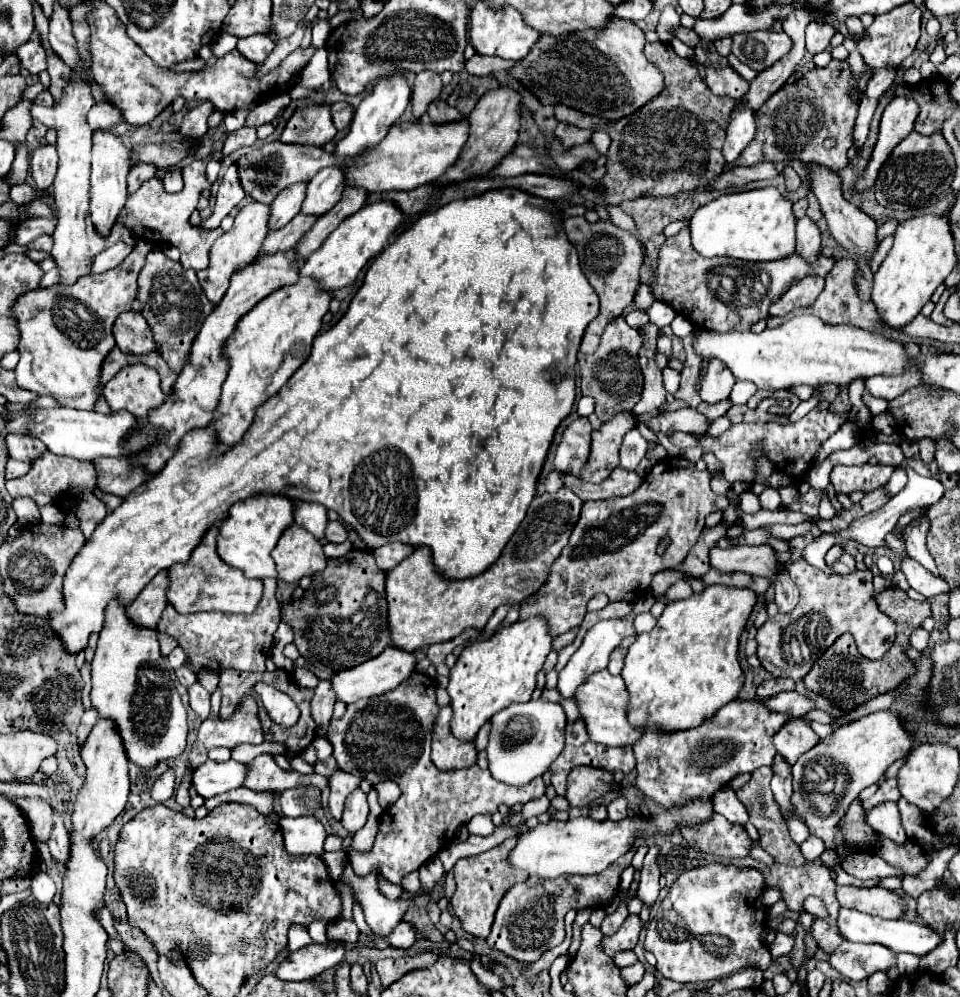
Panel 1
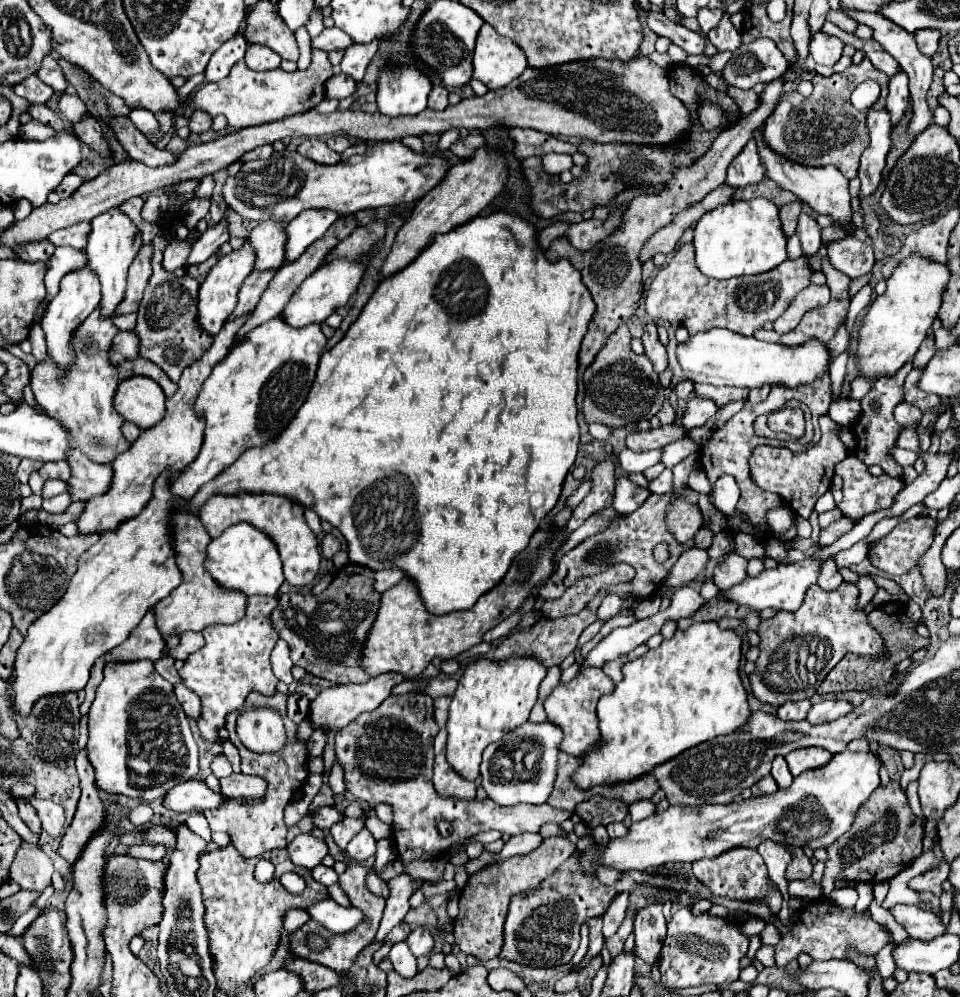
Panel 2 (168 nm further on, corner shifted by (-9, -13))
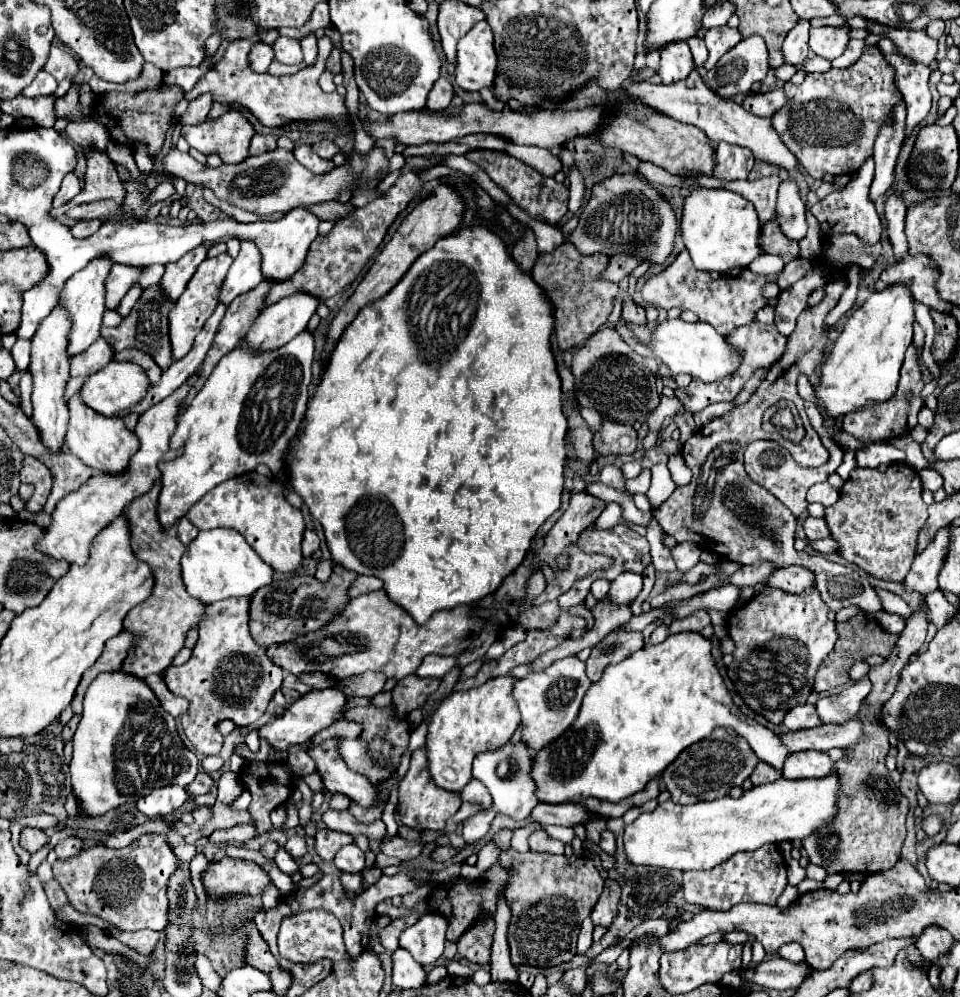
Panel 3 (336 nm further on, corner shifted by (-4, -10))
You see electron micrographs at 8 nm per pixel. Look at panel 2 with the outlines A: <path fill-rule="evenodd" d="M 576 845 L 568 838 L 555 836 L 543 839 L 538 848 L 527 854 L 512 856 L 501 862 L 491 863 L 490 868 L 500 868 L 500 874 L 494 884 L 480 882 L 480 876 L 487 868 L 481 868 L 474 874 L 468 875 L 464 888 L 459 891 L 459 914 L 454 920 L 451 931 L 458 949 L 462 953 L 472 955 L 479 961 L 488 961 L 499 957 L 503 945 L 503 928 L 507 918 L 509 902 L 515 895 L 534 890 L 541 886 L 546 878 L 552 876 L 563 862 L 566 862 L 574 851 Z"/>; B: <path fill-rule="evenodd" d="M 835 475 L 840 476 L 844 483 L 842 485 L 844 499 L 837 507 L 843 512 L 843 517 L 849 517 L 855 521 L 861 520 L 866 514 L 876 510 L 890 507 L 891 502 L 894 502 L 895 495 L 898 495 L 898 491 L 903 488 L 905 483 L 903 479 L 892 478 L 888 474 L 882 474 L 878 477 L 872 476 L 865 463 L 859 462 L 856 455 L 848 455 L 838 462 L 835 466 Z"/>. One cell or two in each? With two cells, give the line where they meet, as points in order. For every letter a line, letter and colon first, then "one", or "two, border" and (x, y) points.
A: one
B: one

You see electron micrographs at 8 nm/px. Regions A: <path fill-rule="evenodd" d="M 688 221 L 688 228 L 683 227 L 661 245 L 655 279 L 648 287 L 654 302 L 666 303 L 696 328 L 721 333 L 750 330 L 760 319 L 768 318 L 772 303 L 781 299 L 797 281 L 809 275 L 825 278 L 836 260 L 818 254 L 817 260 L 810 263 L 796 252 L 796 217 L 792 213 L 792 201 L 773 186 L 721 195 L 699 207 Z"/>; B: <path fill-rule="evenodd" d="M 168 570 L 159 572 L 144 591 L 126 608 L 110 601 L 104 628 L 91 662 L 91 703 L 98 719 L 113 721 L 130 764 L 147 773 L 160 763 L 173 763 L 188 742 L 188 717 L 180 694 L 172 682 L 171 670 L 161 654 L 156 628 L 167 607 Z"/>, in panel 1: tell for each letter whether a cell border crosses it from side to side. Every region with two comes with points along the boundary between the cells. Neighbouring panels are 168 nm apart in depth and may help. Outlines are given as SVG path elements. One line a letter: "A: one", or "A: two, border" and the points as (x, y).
A: two, border (688, 227), (692, 248), (707, 258), (731, 256), (763, 262), (781, 259), (795, 252)
B: two, border (125, 608), (124, 612), (132, 622), (138, 626), (155, 630)

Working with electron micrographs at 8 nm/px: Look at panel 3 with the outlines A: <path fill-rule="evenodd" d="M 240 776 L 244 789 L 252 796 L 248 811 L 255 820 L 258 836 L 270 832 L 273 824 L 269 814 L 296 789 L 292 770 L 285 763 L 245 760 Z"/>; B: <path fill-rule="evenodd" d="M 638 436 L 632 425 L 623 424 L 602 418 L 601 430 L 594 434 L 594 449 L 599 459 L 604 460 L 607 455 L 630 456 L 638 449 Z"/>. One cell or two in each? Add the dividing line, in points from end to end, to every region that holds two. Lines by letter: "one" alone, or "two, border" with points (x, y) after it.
A: one
B: one

